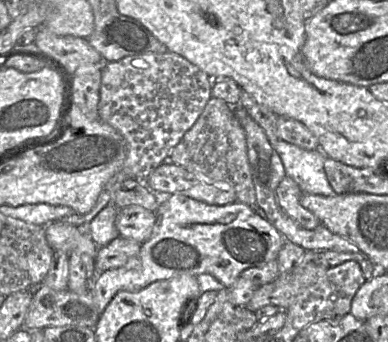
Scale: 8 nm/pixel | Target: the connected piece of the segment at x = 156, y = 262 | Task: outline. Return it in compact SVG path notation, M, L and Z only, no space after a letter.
M172 194L155 212L157 222L151 237L141 244L138 257L128 260L125 266L99 274L93 284L92 296L100 315L119 291L139 291L158 280L181 274L198 276L208 273L230 288L247 268L260 267L276 259L285 243L283 235L265 218L257 215L251 206L233 202L227 205L209 205L183 194Z

